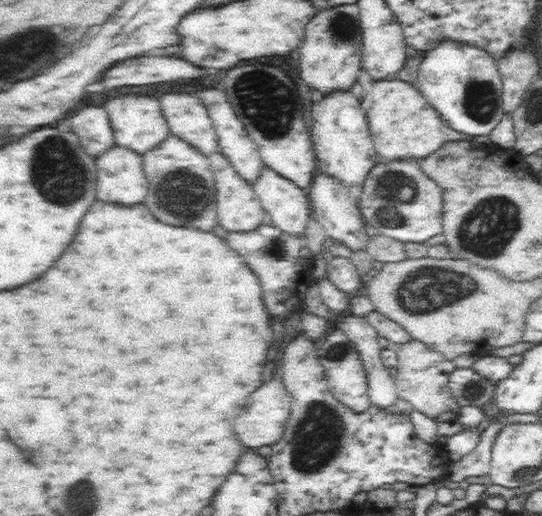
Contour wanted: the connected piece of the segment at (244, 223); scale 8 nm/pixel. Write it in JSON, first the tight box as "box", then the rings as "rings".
{"box":[209,151,268,233],"rings":[[[217,151],[209,156],[210,171],[214,178],[214,208],[218,222],[218,232],[227,233],[252,233],[259,226],[268,224],[267,214],[262,209],[253,185],[247,184],[229,161]]]}

